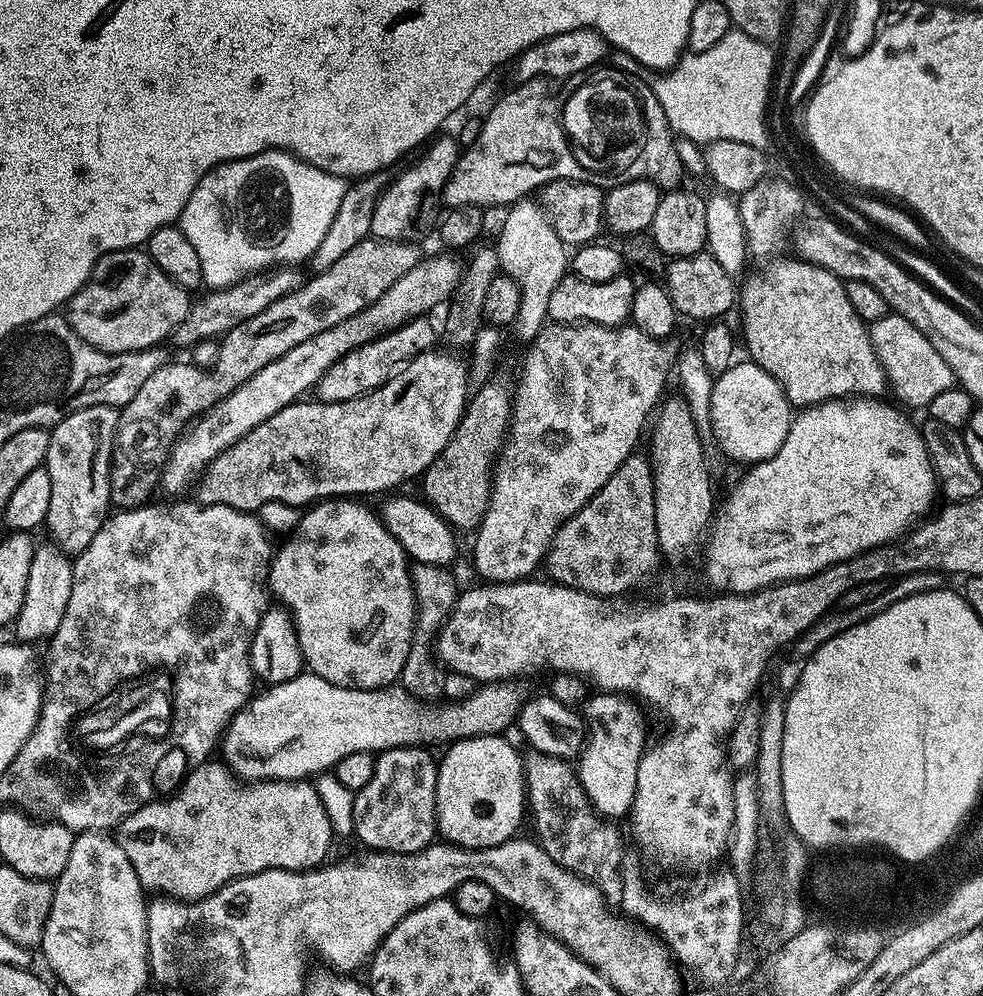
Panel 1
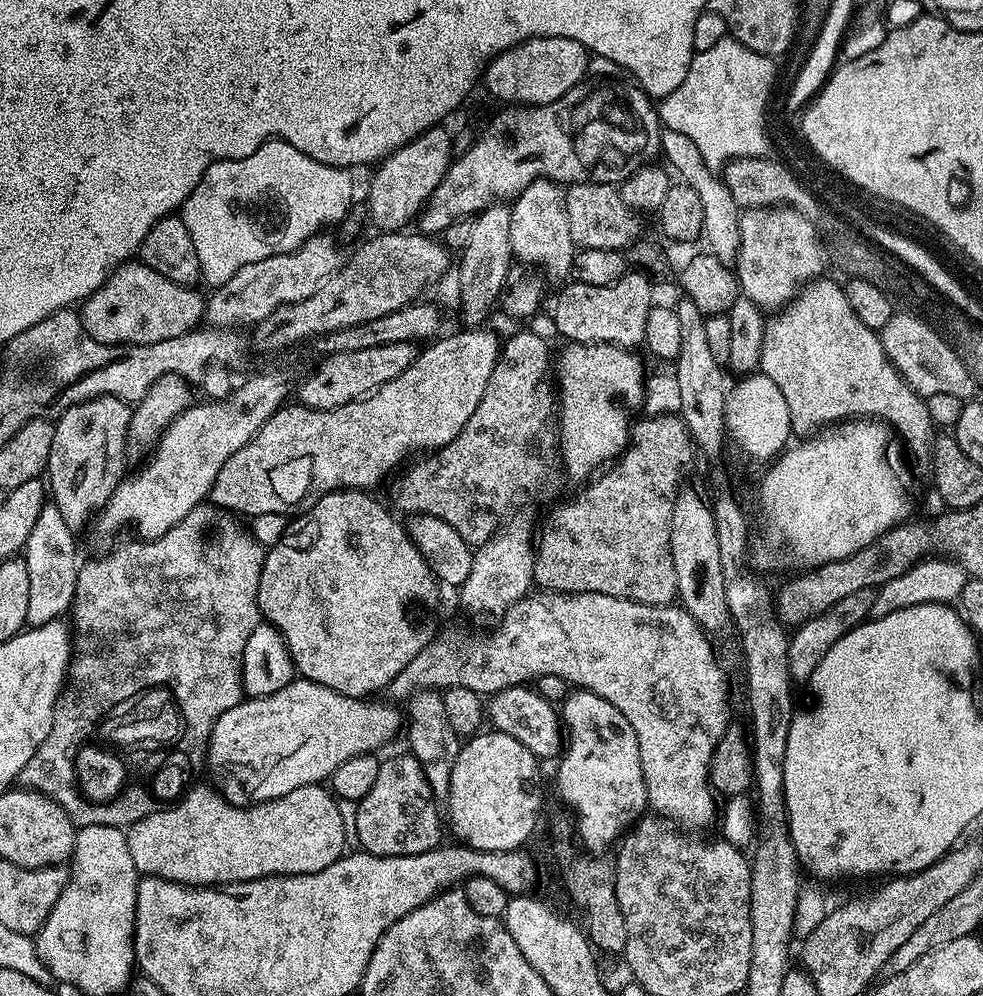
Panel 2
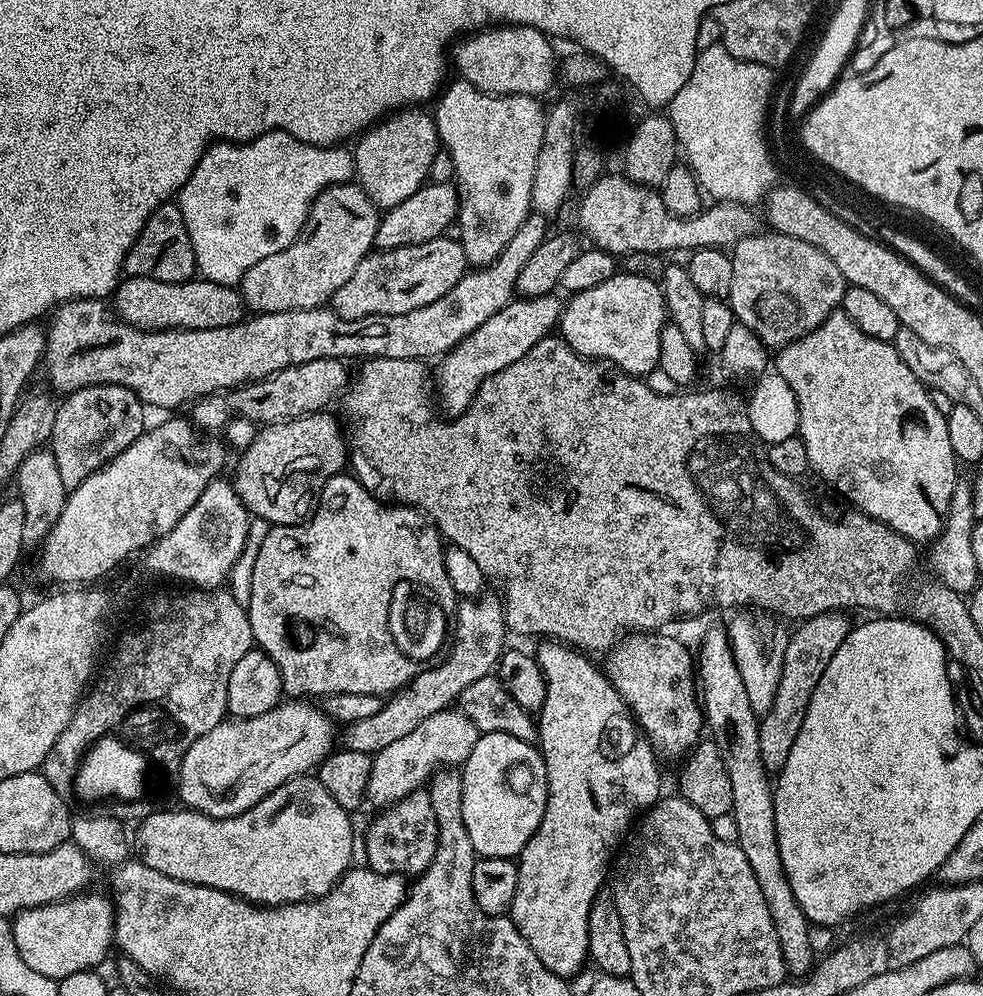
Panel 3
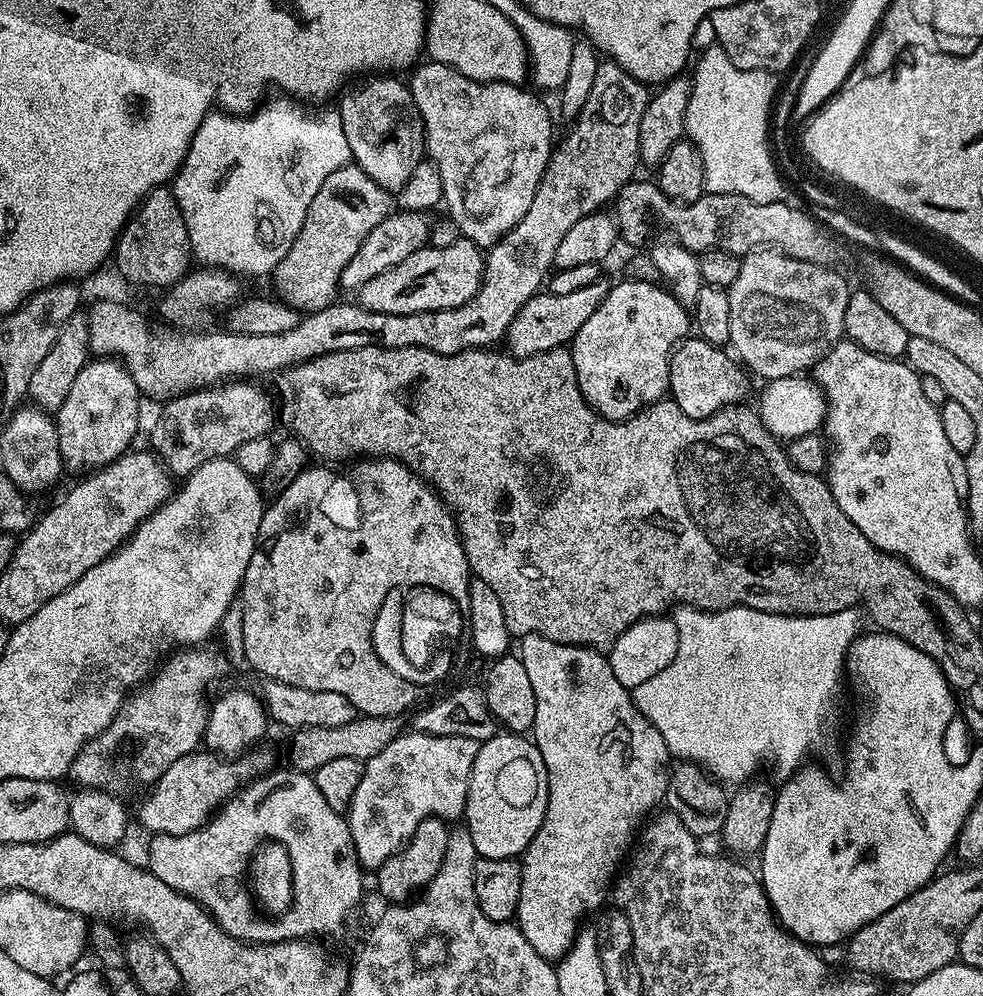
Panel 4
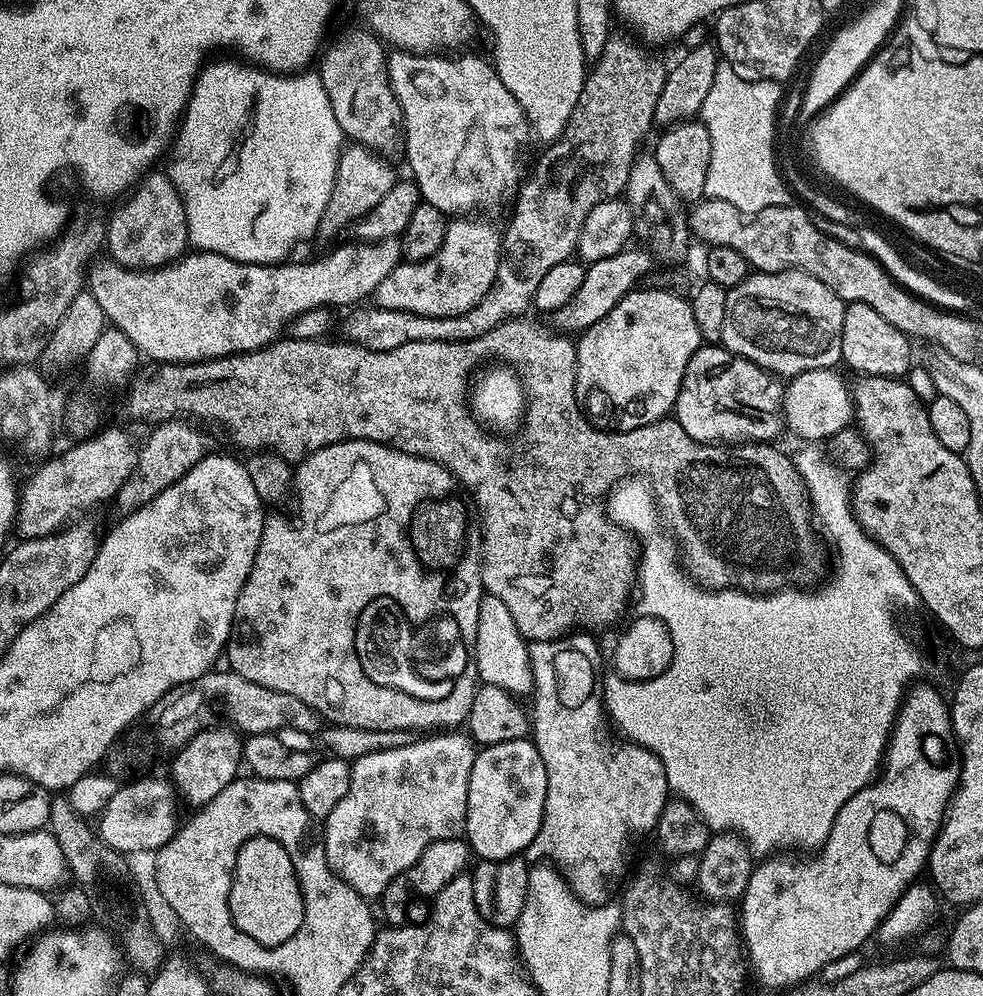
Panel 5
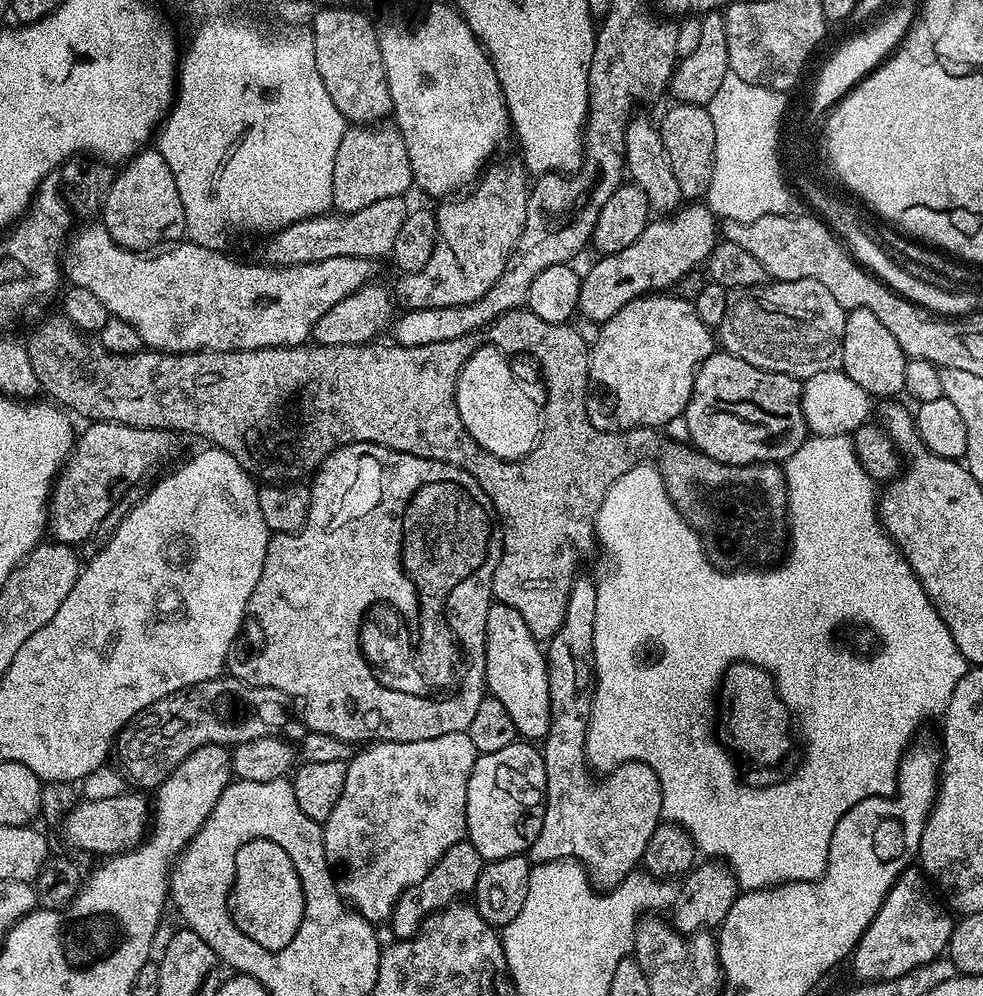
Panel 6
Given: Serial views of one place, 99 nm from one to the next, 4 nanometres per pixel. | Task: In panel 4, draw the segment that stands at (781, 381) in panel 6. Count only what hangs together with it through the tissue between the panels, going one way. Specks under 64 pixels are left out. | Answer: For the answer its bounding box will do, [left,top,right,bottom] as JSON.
[668,338,750,420]

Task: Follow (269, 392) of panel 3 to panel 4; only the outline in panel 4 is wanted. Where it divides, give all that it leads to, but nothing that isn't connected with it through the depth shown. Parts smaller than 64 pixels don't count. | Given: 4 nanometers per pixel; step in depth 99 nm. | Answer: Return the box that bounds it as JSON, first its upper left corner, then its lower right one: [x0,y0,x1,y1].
[150,382,278,478]

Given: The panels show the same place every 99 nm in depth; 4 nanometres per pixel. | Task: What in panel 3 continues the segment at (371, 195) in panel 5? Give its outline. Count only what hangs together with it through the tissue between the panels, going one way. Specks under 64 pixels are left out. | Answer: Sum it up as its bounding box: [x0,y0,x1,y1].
[238,183,381,314]

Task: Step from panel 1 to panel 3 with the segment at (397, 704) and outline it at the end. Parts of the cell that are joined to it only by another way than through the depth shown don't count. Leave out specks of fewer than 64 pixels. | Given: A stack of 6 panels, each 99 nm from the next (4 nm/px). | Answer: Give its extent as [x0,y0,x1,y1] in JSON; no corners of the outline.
[178,698,334,820]

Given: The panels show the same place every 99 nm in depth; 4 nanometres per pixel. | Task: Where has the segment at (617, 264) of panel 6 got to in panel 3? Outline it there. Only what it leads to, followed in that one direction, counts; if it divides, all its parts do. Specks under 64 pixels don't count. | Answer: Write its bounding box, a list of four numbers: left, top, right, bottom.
[434,294,562,417]

